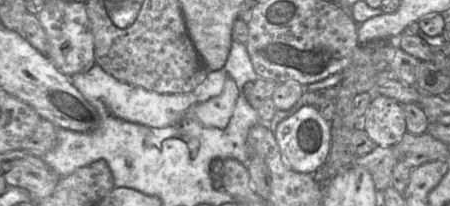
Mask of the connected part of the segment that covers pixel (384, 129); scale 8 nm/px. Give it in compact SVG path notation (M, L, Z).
M376 95L363 120L363 129L376 147L393 148L407 133L403 106L393 99Z

